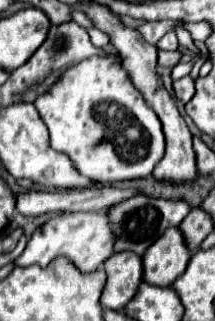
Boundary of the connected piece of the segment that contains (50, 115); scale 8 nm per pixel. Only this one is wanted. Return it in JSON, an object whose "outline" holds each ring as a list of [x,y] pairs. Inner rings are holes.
{"outline":[[[114,54],[74,64],[32,104],[48,128],[50,146],[66,154],[78,174],[98,184],[144,178],[164,156],[162,124]]]}

